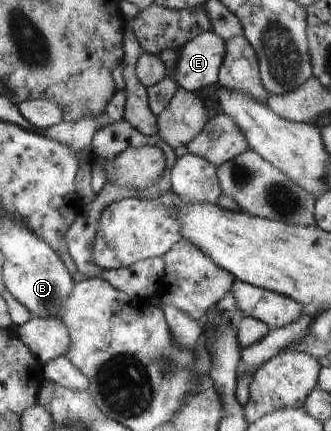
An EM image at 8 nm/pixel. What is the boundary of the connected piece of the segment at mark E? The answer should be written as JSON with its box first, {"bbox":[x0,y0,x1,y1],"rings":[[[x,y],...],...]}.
{"bbox":[172,31,226,91],"rings":[[[202,31],[177,56],[172,76],[187,91],[217,85],[221,66],[225,62],[226,41],[218,33]]]}

